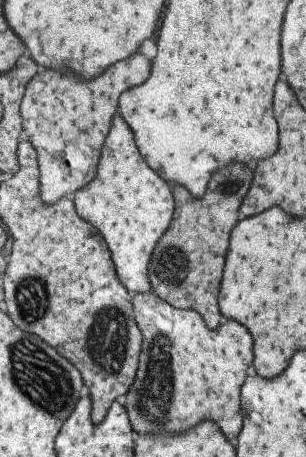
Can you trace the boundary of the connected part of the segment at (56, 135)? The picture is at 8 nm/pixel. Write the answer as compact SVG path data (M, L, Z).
M134 53L128 59L110 65L102 75L98 75L92 81L82 81L74 73L60 73L60 71L52 71L52 69L44 69L42 73L38 69L37 74L28 81L19 103L19 114L26 139L35 149L37 181L40 181L40 199L44 205L52 205L58 197L62 197L66 193L74 193L80 185L86 185L92 179L92 173L96 171L96 163L98 163L98 155L100 155L98 149L108 133L110 119L116 113L118 95L124 89L144 81L144 77L148 77L148 65L150 63L144 55Z

